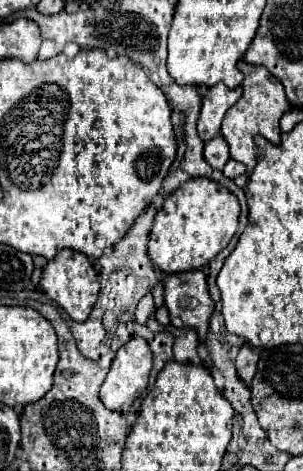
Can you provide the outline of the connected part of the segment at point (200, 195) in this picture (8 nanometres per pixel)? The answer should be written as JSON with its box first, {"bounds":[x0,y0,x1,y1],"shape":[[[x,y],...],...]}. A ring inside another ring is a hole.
{"bounds":[148,178,240,274],"shape":[[[190,178],[158,210],[148,242],[148,258],[166,274],[196,270],[208,264],[236,234],[240,204],[228,188],[208,178]]]}

